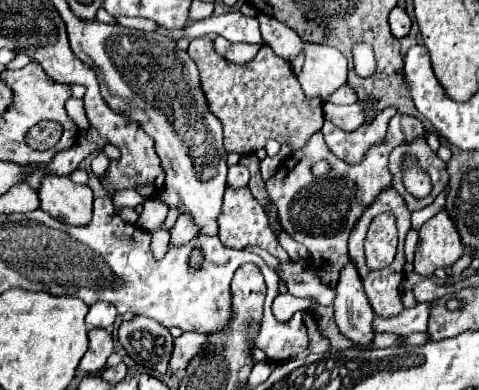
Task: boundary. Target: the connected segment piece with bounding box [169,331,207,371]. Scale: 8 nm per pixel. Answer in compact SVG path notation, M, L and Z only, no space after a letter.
M187 331L181 337L175 339L173 343L173 353L169 359L169 369L173 371L181 371L187 367L187 361L191 361L191 357L195 357L195 353L199 353L203 341L207 341L207 337L195 333L195 331Z

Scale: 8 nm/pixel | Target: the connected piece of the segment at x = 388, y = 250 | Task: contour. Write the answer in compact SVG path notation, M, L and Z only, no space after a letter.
M379 213L367 231L365 239L365 255L367 265L373 269L387 267L397 249L397 233L395 233L395 215L393 213Z

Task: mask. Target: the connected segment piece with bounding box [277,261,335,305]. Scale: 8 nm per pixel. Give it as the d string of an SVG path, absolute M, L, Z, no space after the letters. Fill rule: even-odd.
M279 261L277 275L293 297L313 297L321 305L331 305L335 299L335 291L323 285L317 273L307 265L295 261Z

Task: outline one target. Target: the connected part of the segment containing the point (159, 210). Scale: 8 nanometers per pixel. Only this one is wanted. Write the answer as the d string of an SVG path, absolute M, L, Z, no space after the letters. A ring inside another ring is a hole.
M149 199L143 203L143 211L137 225L147 231L153 231L153 229L159 229L165 223L165 219L167 219L167 205L163 201Z

